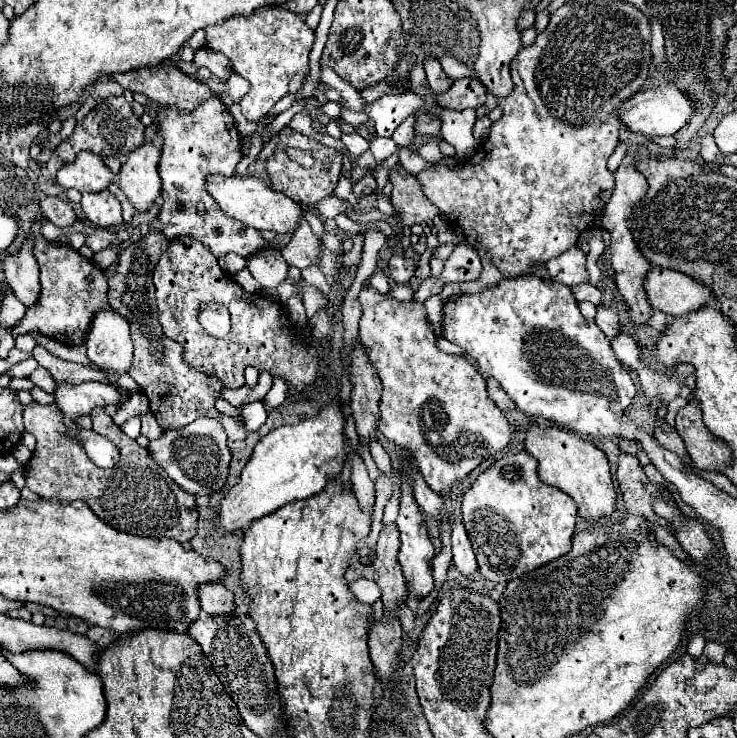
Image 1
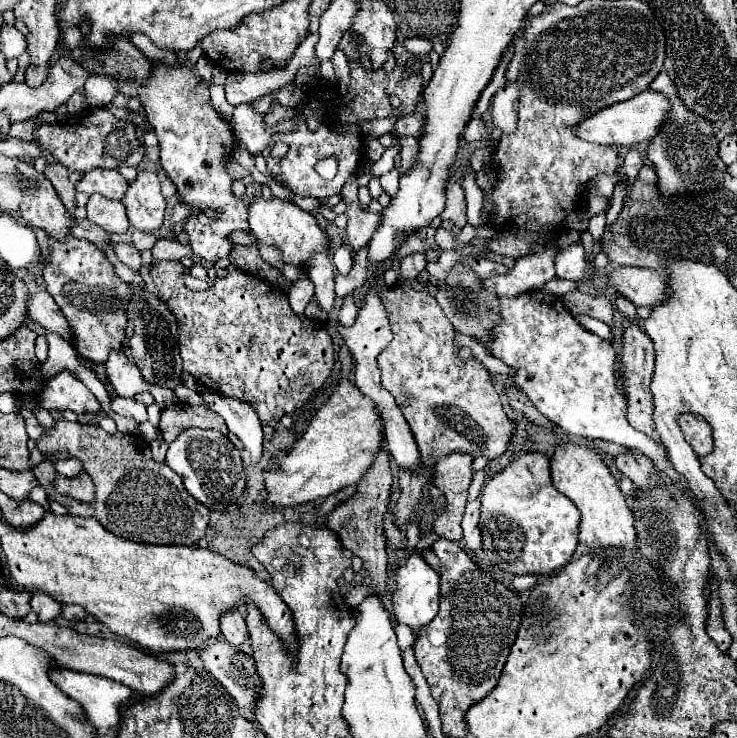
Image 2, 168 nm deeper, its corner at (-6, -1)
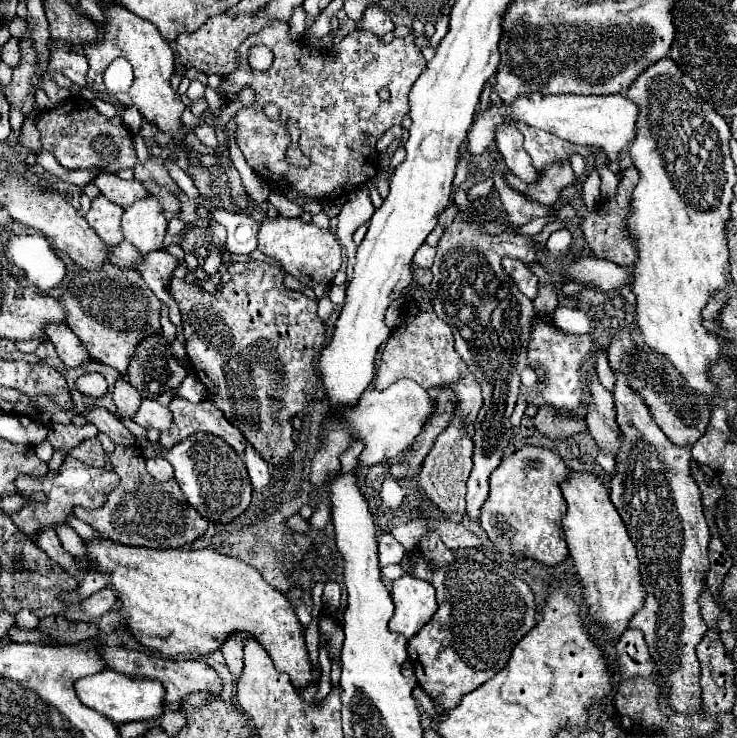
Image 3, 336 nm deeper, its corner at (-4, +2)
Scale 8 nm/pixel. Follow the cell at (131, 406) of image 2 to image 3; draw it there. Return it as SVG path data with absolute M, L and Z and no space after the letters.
M145 398L137 410L137 414L133 414L133 422L137 422L143 428L157 428L157 430L165 430L171 424L171 412L167 406L157 404L155 400Z

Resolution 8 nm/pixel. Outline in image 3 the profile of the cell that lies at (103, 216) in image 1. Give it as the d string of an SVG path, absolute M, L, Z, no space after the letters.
M97 196L91 202L91 208L85 214L85 220L99 234L99 238L105 244L113 246L113 244L117 244L117 242L123 240L121 214L123 214L123 208L121 206L109 202L105 196Z

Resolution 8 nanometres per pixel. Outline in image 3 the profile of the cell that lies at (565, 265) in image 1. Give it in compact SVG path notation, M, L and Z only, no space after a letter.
M557 230L547 240L547 254L553 260L561 260L567 254L569 246L571 246L571 234L569 234L569 230Z

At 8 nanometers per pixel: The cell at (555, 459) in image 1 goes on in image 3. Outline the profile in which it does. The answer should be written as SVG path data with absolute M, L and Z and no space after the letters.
M571 470L567 480L561 484L561 490L569 506L561 524L569 544L569 554L575 560L577 574L583 582L583 596L589 604L589 614L611 636L619 638L627 630L629 618L643 606L645 600L635 546L609 498L607 486L597 474Z

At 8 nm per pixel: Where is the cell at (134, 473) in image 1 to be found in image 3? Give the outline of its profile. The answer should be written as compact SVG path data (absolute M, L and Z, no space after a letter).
M97 438L83 440L79 446L71 450L55 450L53 458L49 460L49 468L59 468L65 456L73 456L89 466L105 466L111 464L113 472L119 476L119 484L113 488L113 492L107 494L107 502L97 510L85 510L85 508L73 508L73 514L93 526L103 538L129 544L129 546L145 546L145 548L181 548L187 542L195 542L203 532L207 530L207 520L197 514L185 502L185 496L181 494L181 488L177 486L175 478L167 482L155 480L147 468L145 458L141 454L141 448L135 446L115 446L111 454L107 454Z

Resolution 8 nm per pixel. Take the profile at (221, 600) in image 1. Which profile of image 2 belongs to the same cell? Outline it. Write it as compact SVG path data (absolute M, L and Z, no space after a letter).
M231 611L223 615L221 635L227 639L227 643L233 649L241 649L241 645L247 641L247 627L241 611Z

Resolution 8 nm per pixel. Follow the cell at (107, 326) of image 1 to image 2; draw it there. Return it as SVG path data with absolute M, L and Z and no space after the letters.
M119 349L119 353L111 353L111 357L105 363L105 371L115 393L119 393L119 397L133 399L135 395L149 389L149 383L143 381L139 369L135 369L135 365L127 361L123 349Z

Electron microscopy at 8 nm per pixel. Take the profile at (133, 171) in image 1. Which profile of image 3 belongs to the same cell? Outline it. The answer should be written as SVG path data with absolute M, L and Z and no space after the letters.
M155 196L133 202L125 208L121 218L125 240L129 240L139 252L151 252L163 248L163 236L167 230L167 218L161 202Z

